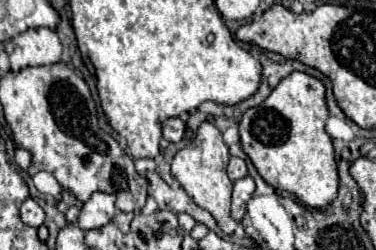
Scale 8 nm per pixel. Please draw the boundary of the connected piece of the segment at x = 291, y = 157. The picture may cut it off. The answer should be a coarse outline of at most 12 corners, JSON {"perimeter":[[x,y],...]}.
{"perimeter":[[290,73],[240,121],[260,177],[312,209],[338,197],[326,87]]}

